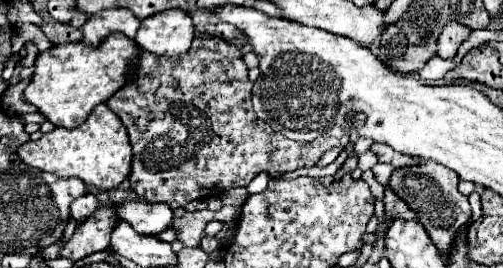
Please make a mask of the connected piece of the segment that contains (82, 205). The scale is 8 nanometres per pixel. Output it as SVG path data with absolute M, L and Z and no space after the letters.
M86 193L86 195L82 195L82 197L78 197L78 199L72 201L72 205L70 205L70 215L72 215L76 221L86 221L96 209L98 209L96 197L94 197L92 193Z

